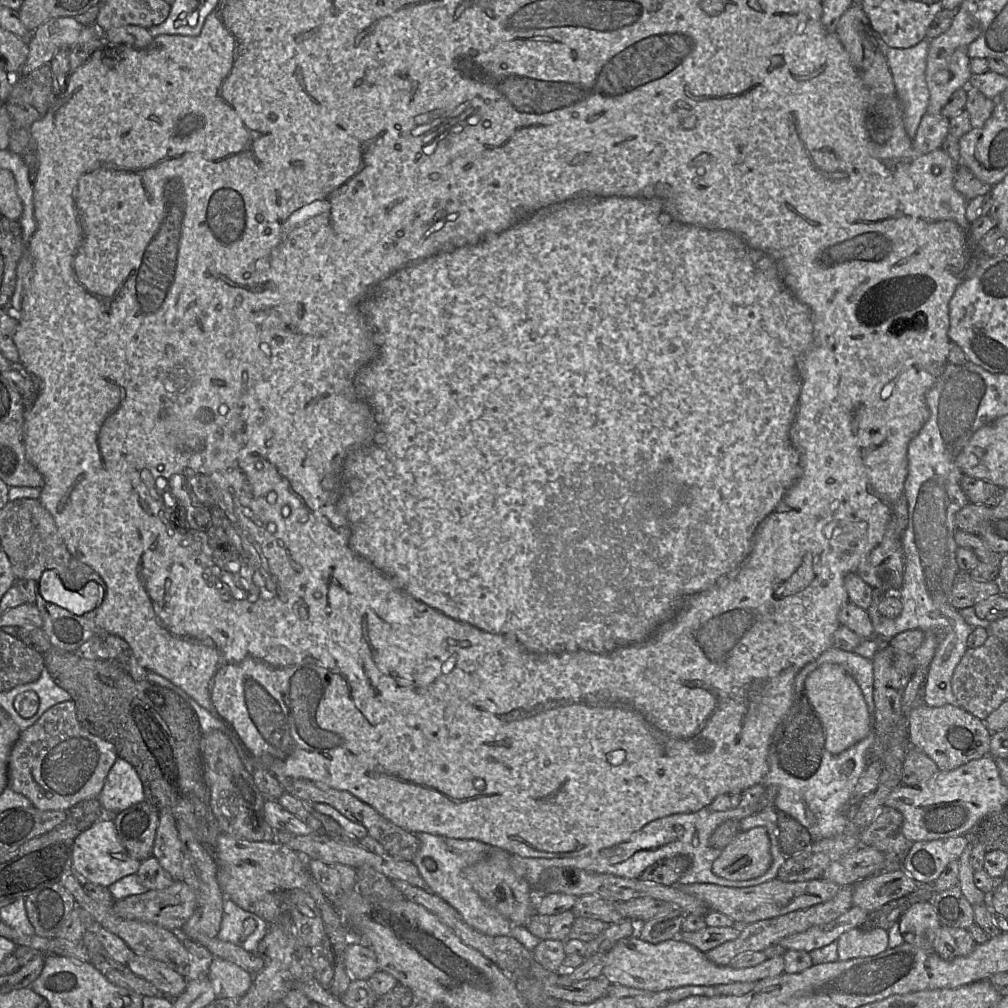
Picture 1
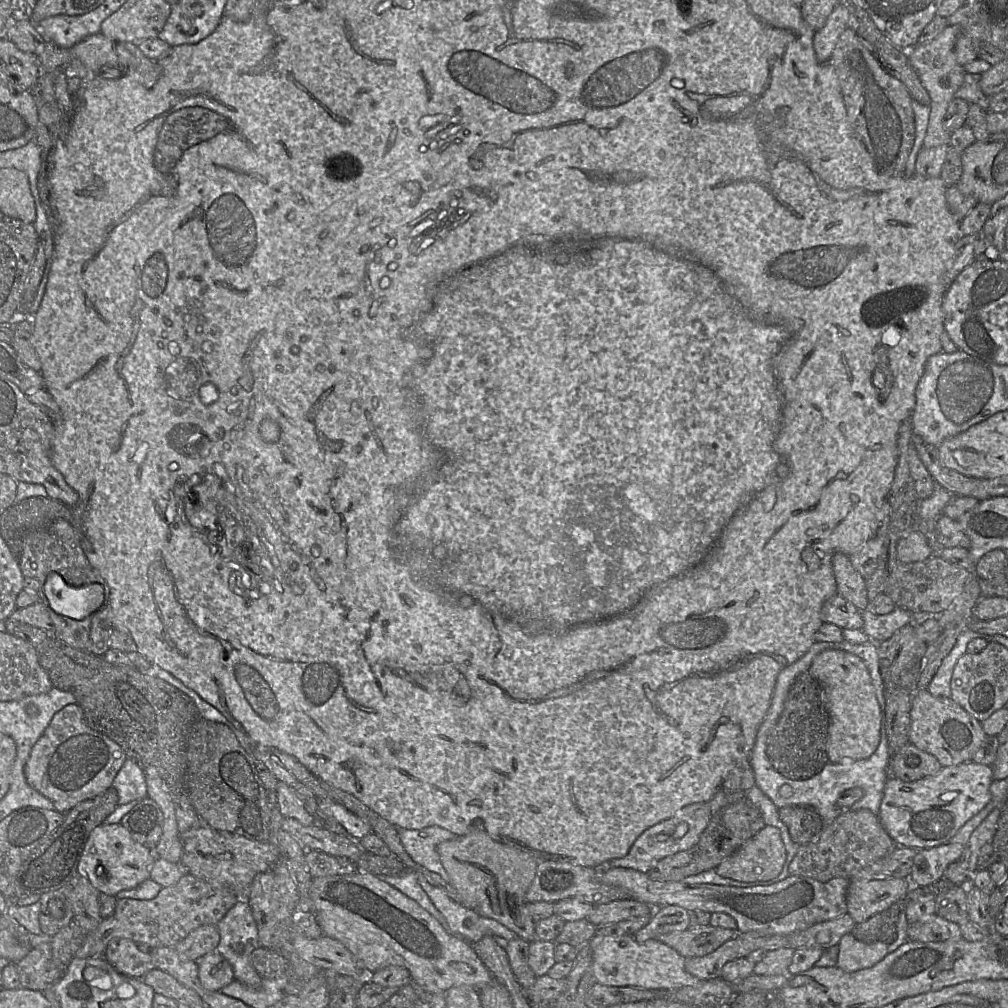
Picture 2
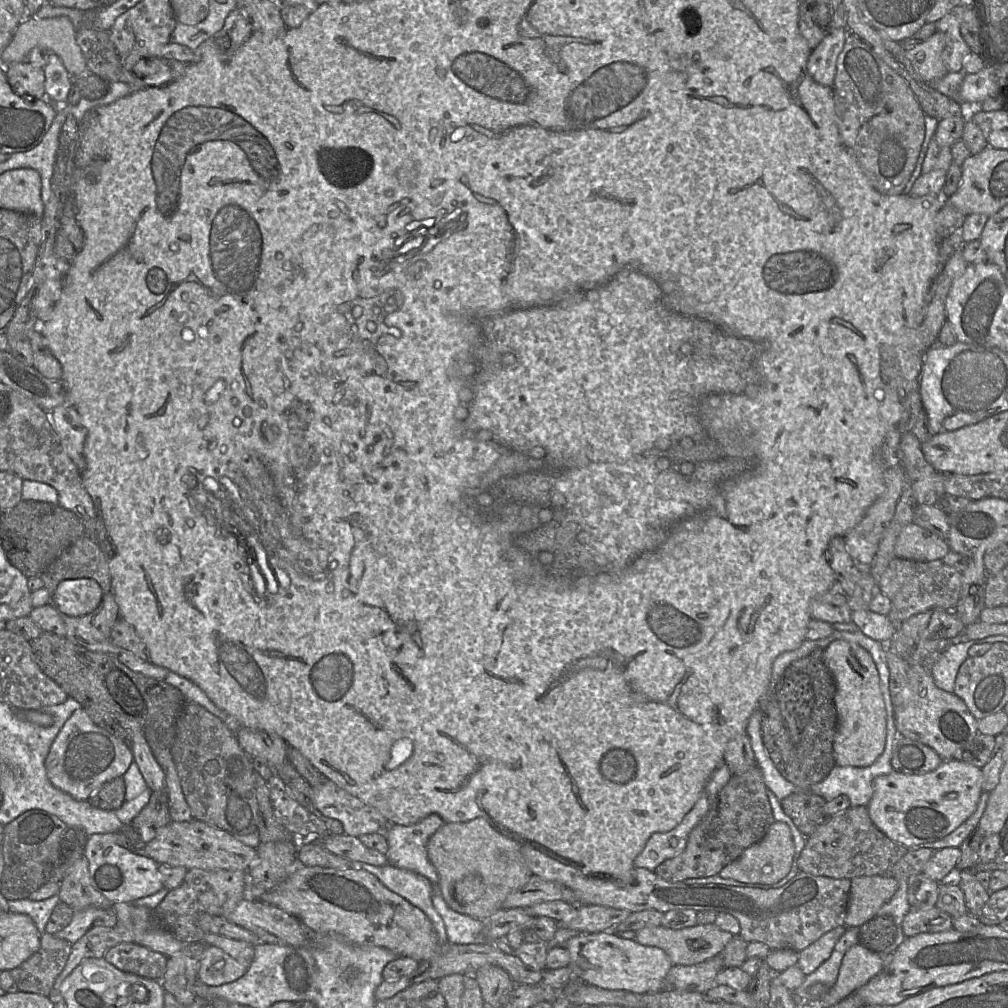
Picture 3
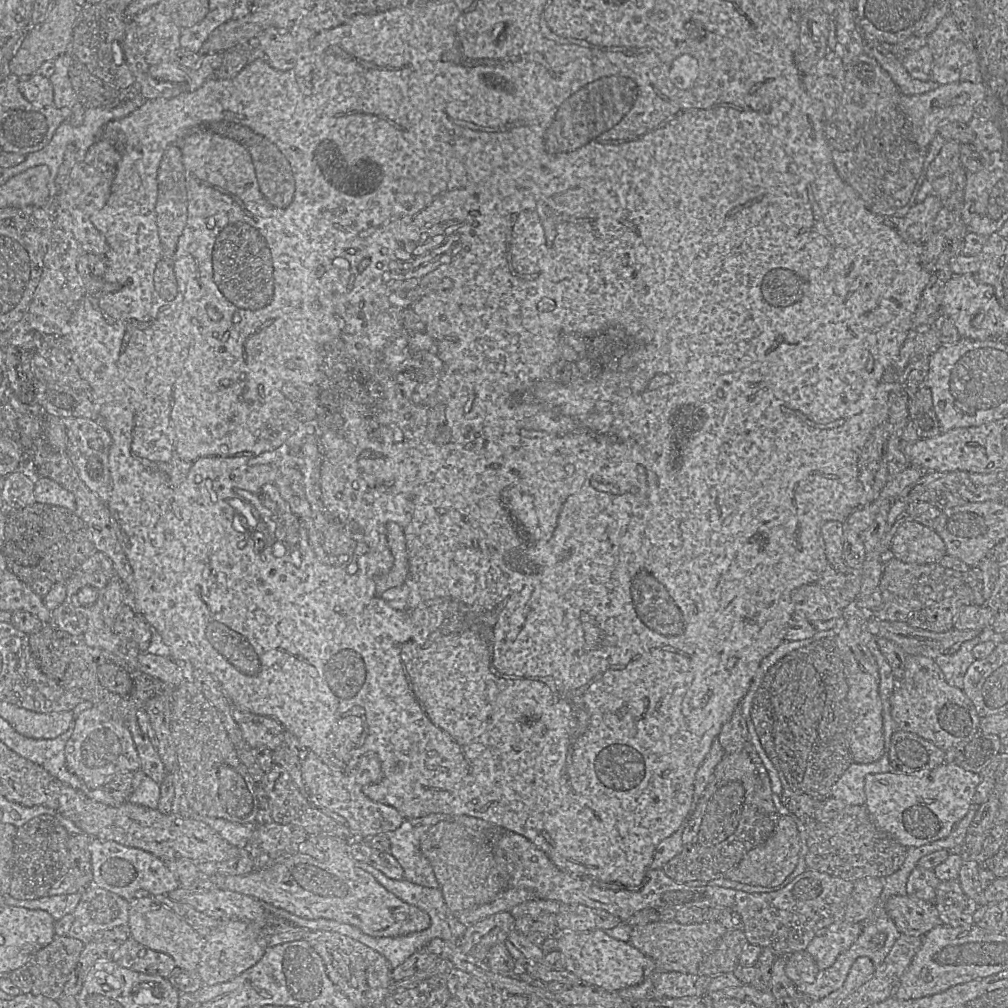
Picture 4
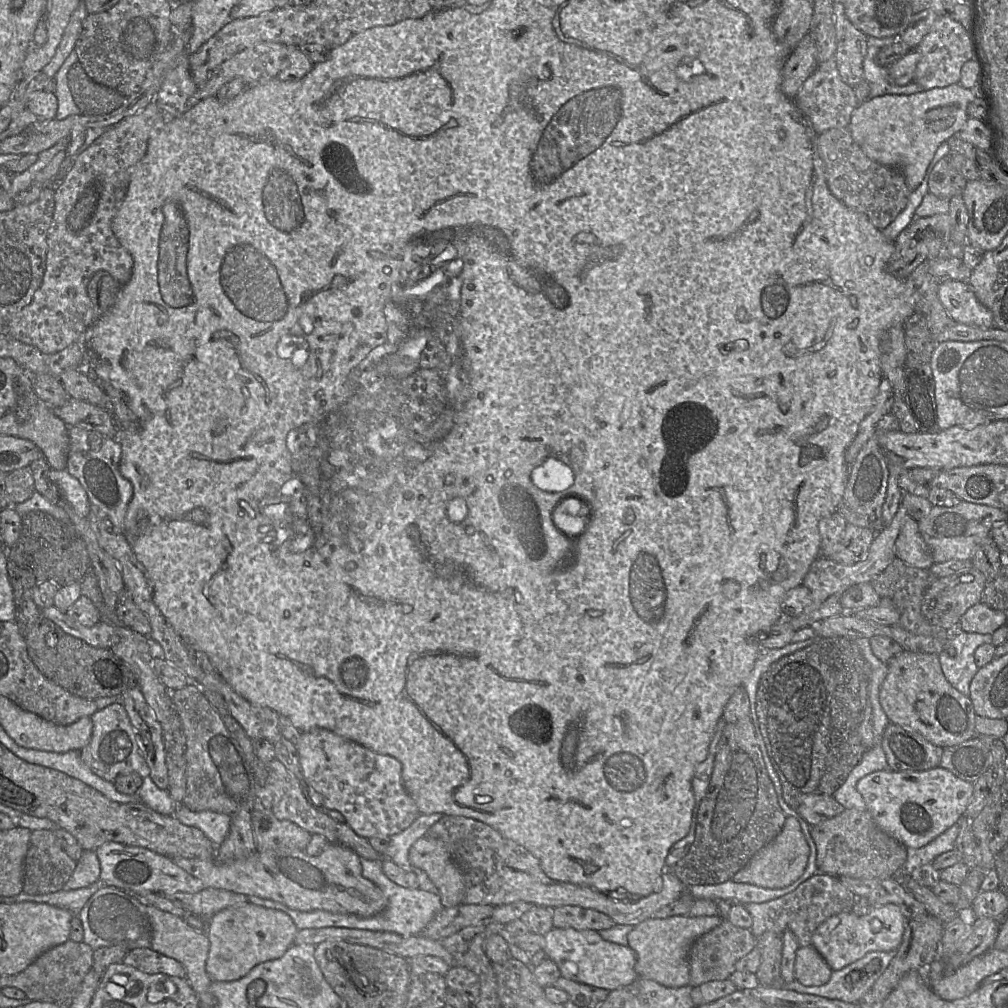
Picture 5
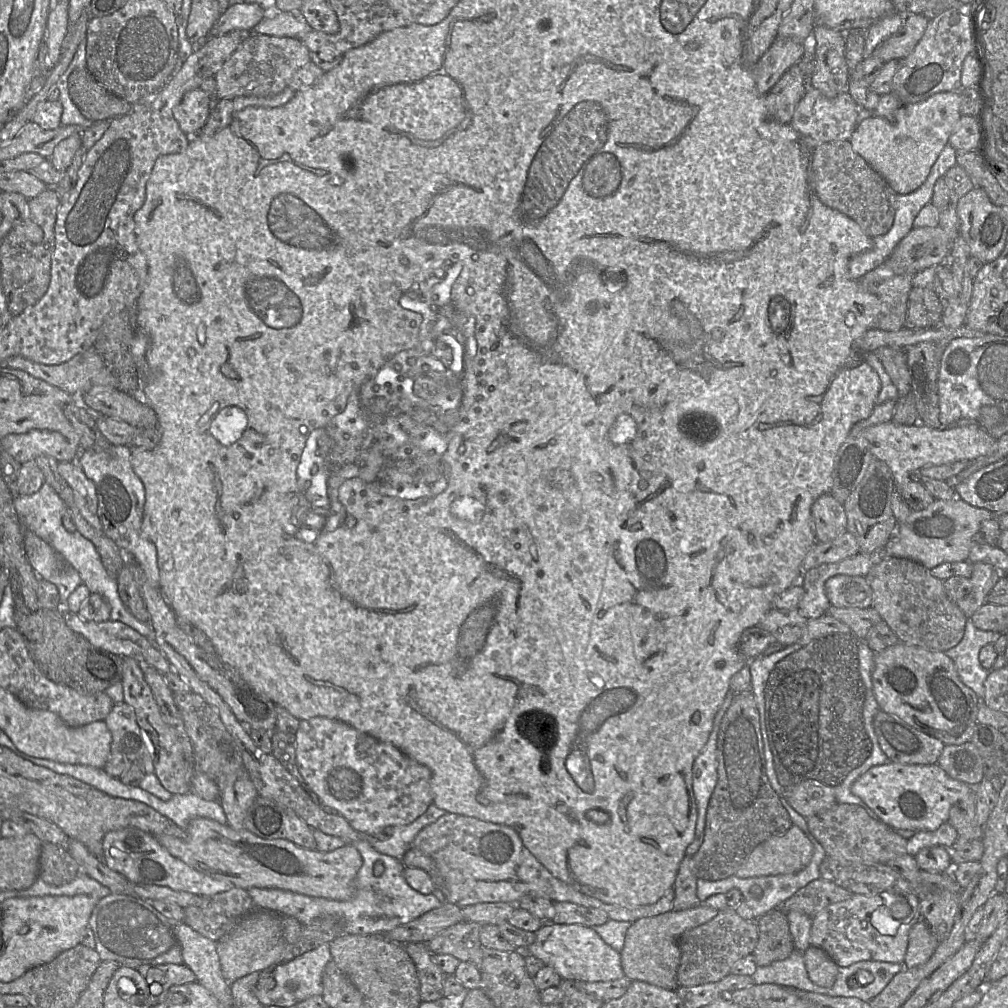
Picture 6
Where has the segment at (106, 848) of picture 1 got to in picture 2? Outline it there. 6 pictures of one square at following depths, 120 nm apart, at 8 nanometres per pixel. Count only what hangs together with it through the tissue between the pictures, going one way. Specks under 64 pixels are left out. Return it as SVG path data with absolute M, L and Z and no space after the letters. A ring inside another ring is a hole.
M100 824L95 827L85 843L78 863L78 871L100 892L115 896L119 891L132 889L149 879L150 868L155 862L154 849L136 842L129 832L120 824Z

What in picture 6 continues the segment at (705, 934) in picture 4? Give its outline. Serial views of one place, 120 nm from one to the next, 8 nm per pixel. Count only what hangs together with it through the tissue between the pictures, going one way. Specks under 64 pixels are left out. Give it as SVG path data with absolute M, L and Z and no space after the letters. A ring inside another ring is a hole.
M700 905L634 921L626 932L620 952L624 975L631 981L643 981L667 990L678 989L677 969L681 957L679 938L684 932L709 922L717 913L713 908Z

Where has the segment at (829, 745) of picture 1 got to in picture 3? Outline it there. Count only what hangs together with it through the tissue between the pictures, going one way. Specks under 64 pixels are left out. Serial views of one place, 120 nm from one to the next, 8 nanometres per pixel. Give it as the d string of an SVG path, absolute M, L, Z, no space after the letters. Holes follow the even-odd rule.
M844 640L832 642L824 649L823 658L836 685L837 731L833 745L836 765L870 766L882 754L886 742L886 711L876 664L867 650Z

